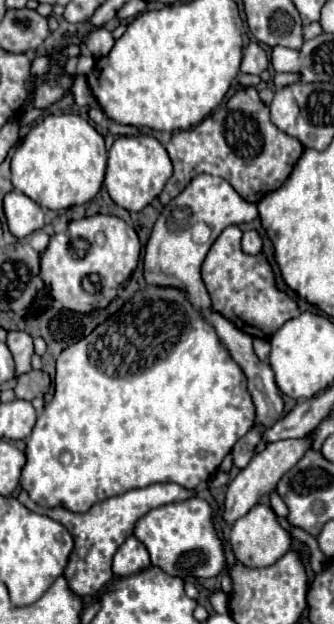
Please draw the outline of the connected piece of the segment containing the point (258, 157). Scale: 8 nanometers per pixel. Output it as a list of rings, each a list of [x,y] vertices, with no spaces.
[[[242,87],[220,111],[208,115],[200,125],[186,131],[176,131],[166,143],[166,151],[174,163],[174,173],[158,197],[162,205],[174,199],[200,173],[226,179],[242,199],[258,203],[288,179],[304,147],[298,139],[276,129],[270,121],[268,107],[260,103],[254,87]]]

